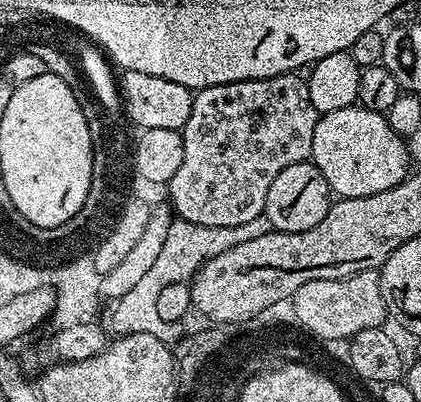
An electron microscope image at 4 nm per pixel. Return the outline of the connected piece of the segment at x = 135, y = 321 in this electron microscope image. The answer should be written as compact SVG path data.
M265 215L254 218L242 226L202 226L179 218L173 219L162 254L155 259L154 266L135 283L132 290L115 301L113 308L116 309L112 312L111 331L116 336L159 333L162 325L158 318L156 303L158 294L162 294L166 286L188 284L196 271L210 258L218 258L218 254L226 254L226 250L240 245L241 242L250 242L250 238L262 238L262 234L271 231L273 226Z

